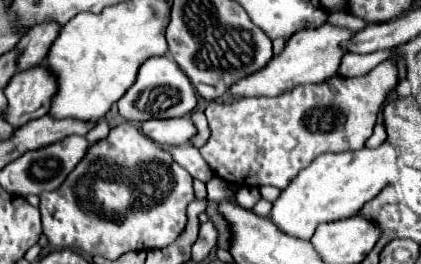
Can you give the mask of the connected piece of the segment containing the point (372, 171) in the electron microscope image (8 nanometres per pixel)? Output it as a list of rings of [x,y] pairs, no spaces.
[[[389,141],[379,147],[323,153],[309,167],[305,167],[273,203],[271,221],[285,233],[311,239],[319,223],[347,219],[357,215],[367,201],[371,201],[385,185],[395,185],[399,179],[397,149]]]

